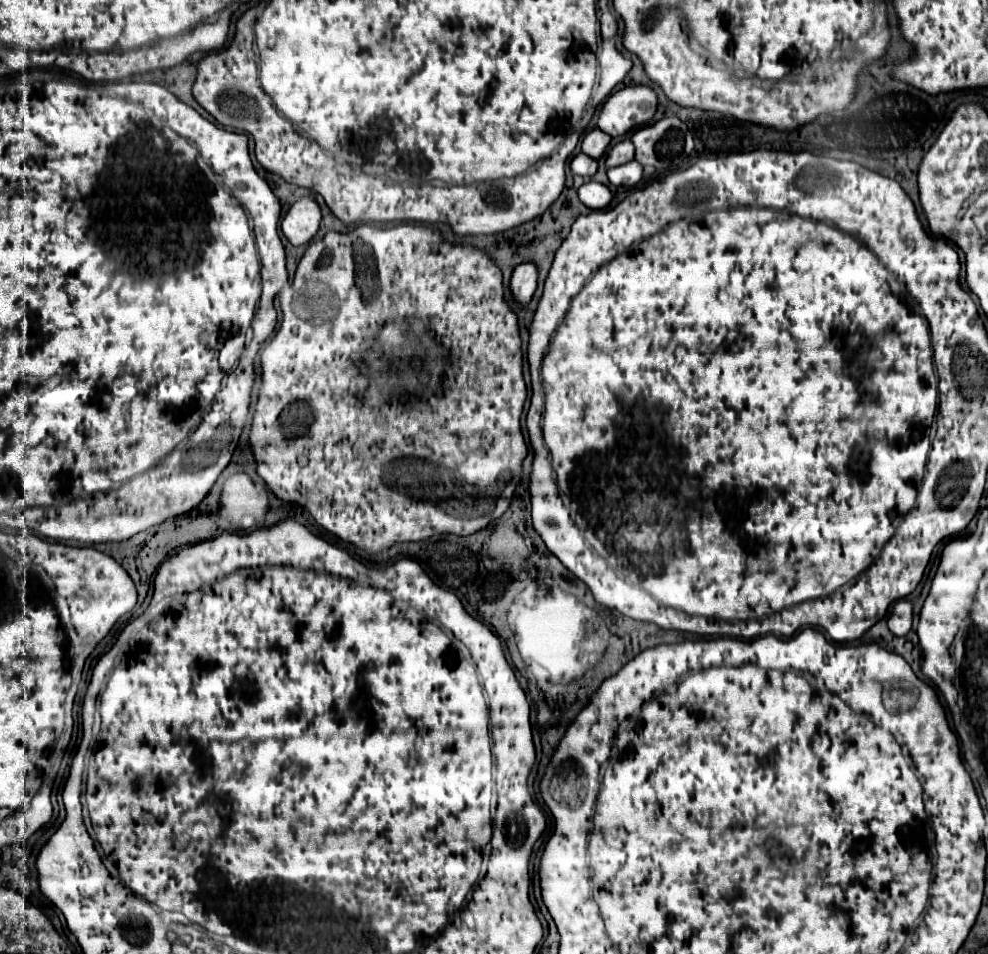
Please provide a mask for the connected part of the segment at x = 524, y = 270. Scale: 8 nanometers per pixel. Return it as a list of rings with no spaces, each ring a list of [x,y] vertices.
[[[521,263],[515,267],[511,281],[509,281],[509,291],[513,299],[521,305],[527,305],[537,289],[537,267],[533,263]]]

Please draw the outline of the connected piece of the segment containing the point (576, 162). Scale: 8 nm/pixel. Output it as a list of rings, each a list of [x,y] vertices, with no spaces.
[[[579,153],[577,157],[573,157],[571,161],[571,171],[575,175],[581,175],[585,179],[591,179],[597,173],[597,161],[585,153]]]

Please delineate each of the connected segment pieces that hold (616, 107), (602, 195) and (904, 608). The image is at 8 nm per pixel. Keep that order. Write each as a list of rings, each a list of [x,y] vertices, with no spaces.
[[[631,85],[619,89],[605,101],[597,125],[611,137],[619,137],[633,127],[649,123],[655,111],[657,93],[649,85]]]
[[[585,181],[579,187],[579,199],[583,201],[583,205],[587,205],[589,209],[605,209],[611,203],[611,191],[607,189],[607,185],[597,183],[597,181]]]
[[[905,599],[895,602],[891,617],[889,617],[891,633],[897,635],[897,637],[907,635],[911,631],[911,621],[913,621],[913,605]]]

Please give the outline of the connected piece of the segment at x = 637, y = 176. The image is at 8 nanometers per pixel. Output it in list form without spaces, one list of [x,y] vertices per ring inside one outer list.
[[[629,161],[621,167],[613,167],[613,169],[607,169],[607,175],[609,175],[609,181],[617,187],[633,187],[641,181],[641,175],[643,175],[643,167],[639,161]]]

